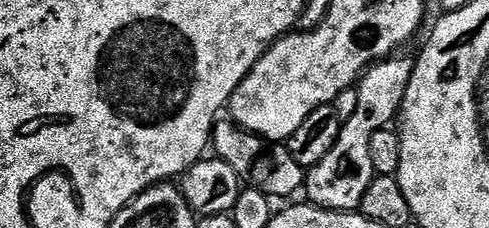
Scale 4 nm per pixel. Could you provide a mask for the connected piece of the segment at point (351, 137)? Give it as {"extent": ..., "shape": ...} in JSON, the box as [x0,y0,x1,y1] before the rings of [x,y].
{"extent":[303,56,414,212],"shape":[[[390,56],[384,62],[374,62],[359,79],[357,90],[357,103],[353,106],[353,111],[347,114],[344,119],[341,131],[339,132],[339,140],[335,144],[335,148],[331,148],[331,152],[327,152],[327,156],[323,156],[323,160],[319,160],[319,164],[308,167],[305,176],[305,185],[303,194],[306,194],[308,201],[314,206],[322,206],[325,210],[343,210],[353,212],[360,207],[363,200],[363,192],[367,192],[367,188],[373,183],[374,172],[371,164],[371,136],[375,136],[375,132],[386,129],[390,125],[389,122],[398,117],[401,113],[401,105],[405,99],[407,92],[407,84],[413,75],[414,59],[401,58],[402,56]]]}

